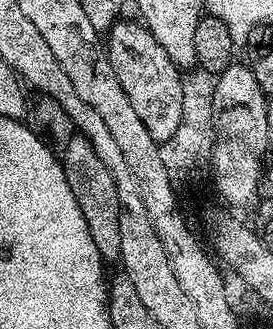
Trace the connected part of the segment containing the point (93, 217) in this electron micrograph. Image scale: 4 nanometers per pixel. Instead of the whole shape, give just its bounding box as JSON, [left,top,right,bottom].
[62,134,120,261]

